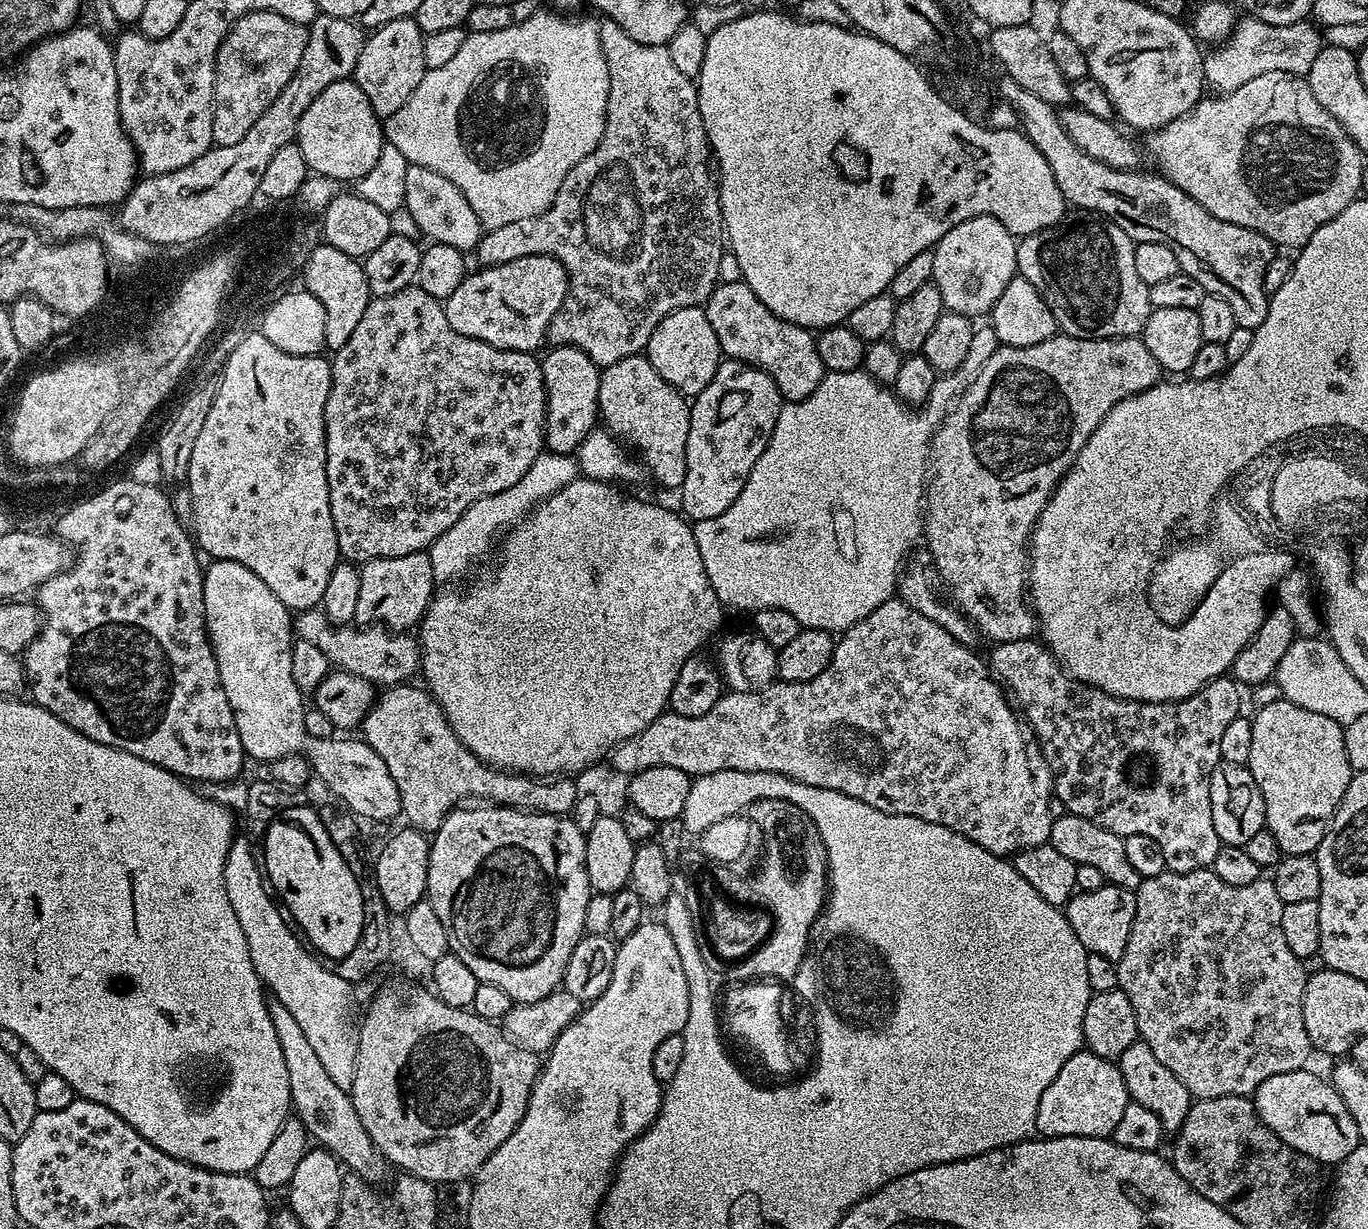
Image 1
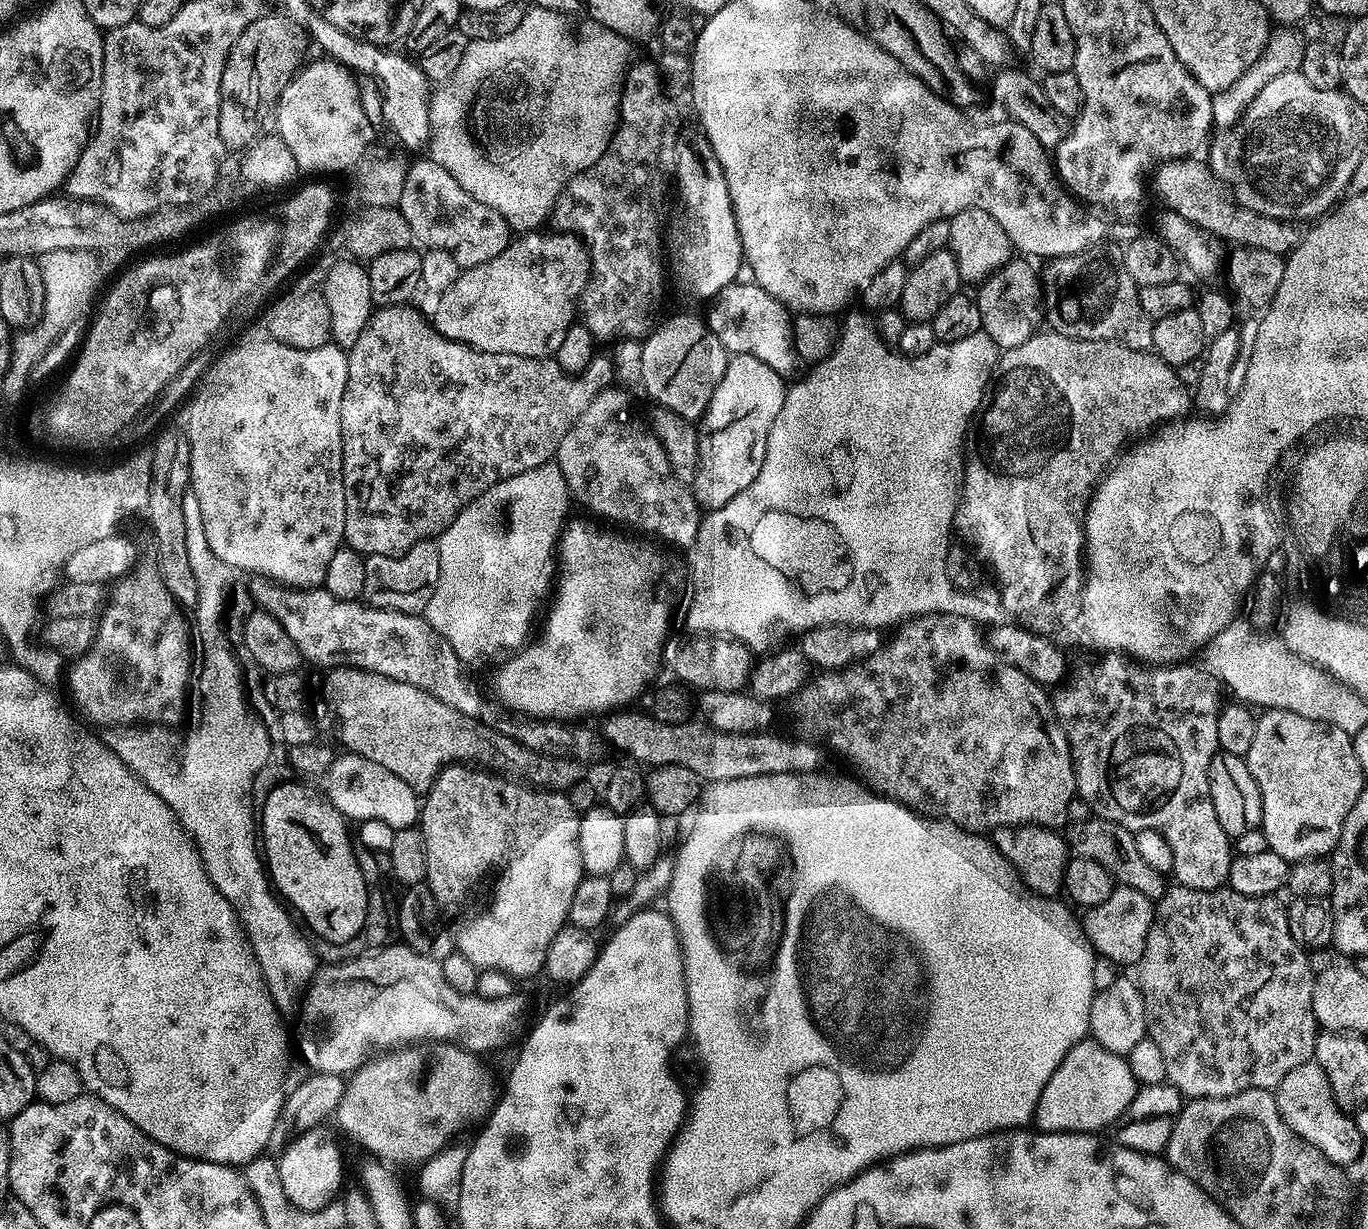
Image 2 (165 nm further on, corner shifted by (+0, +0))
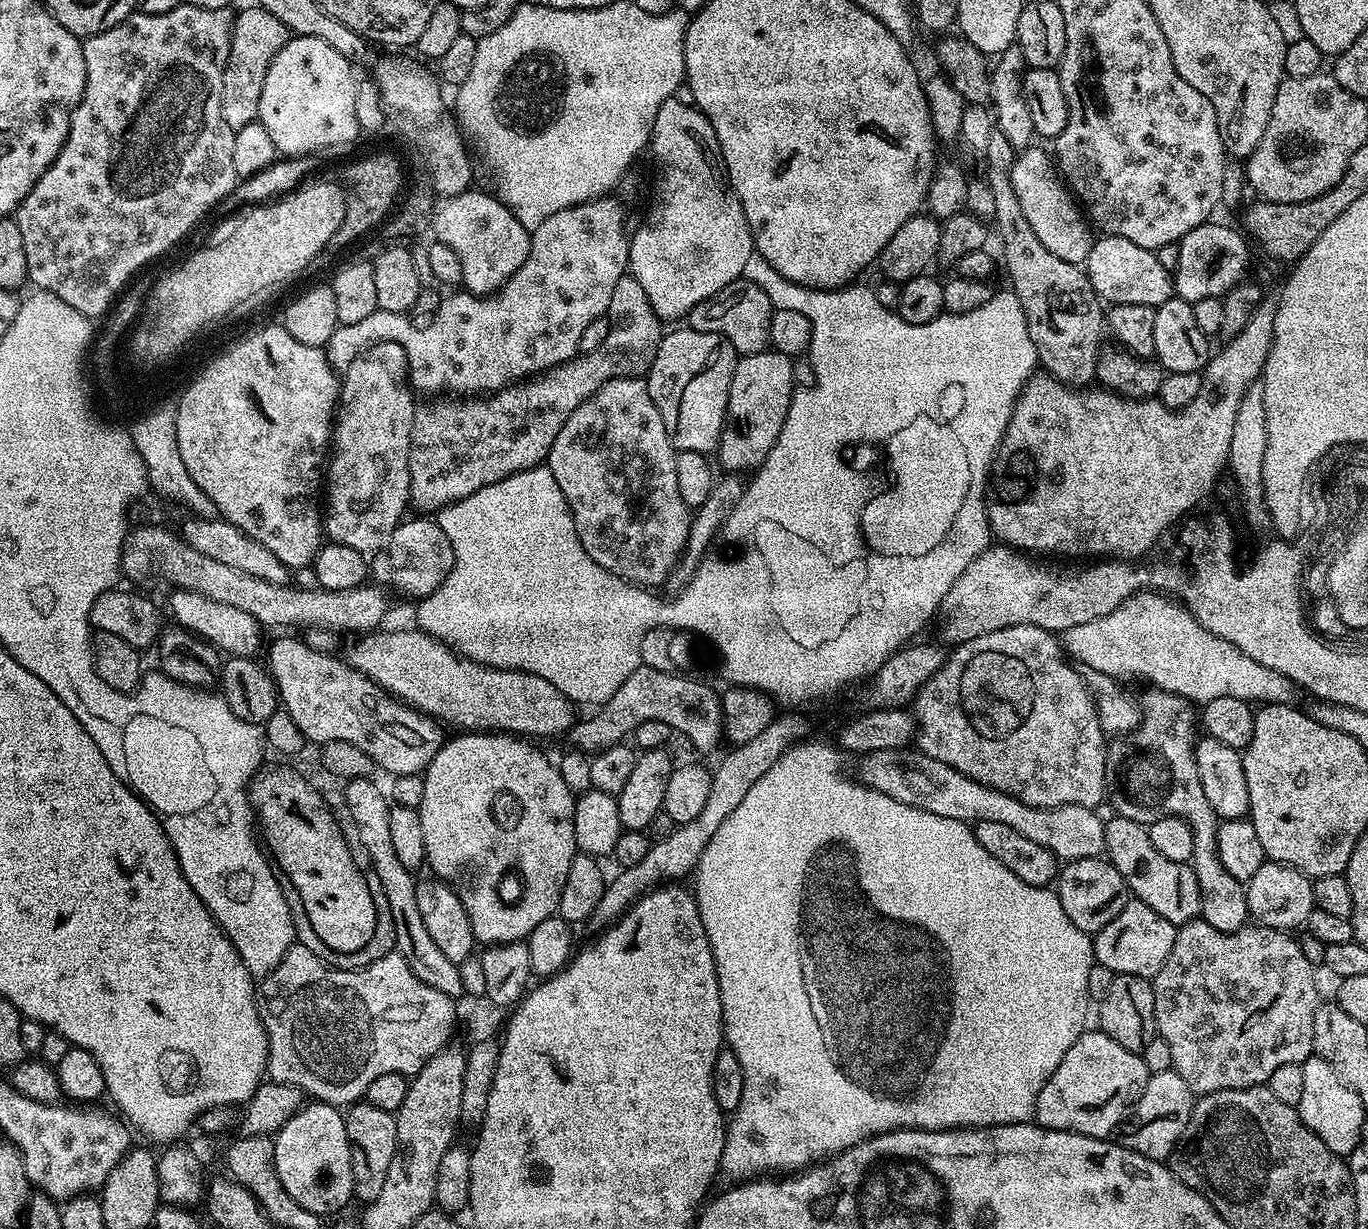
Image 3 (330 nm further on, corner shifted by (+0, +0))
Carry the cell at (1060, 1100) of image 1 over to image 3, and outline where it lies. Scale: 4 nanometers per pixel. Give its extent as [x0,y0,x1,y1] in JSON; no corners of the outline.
[1035,1030,1149,1138]

